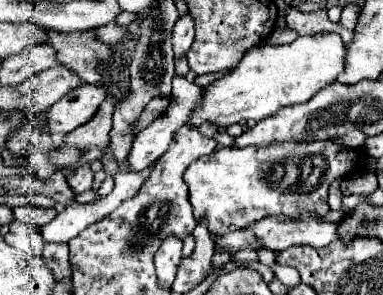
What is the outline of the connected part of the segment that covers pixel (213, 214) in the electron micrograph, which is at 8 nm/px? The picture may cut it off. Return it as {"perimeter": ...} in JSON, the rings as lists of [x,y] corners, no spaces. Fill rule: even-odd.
{"perimeter":[[[332,140],[320,142],[274,142],[268,146],[246,146],[246,148],[218,148],[210,156],[194,160],[186,172],[184,182],[190,192],[190,204],[194,208],[196,222],[206,220],[208,232],[212,236],[222,236],[226,232],[242,230],[250,222],[262,220],[266,216],[294,218],[302,212],[316,212],[324,216],[330,212],[328,206],[328,186],[336,178],[346,178],[358,172],[362,156],[356,150],[334,144]]]}

